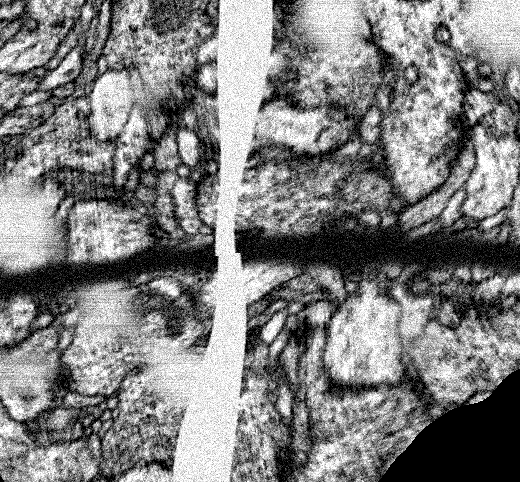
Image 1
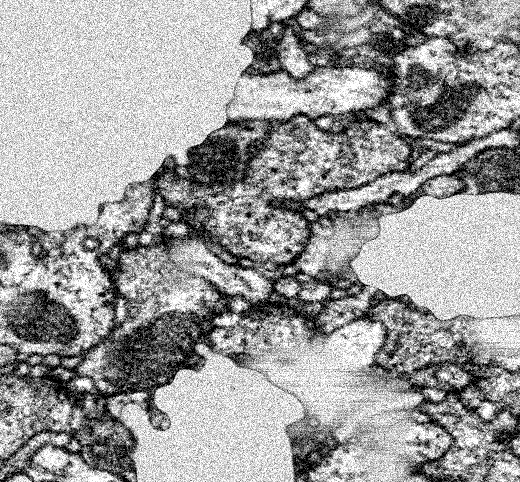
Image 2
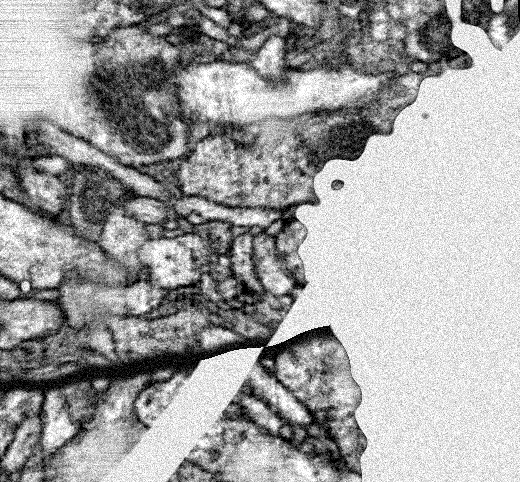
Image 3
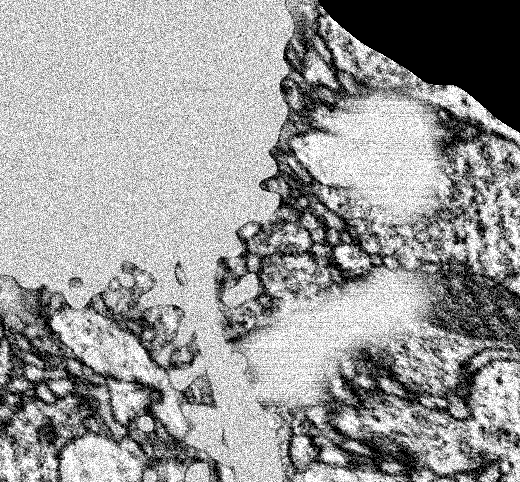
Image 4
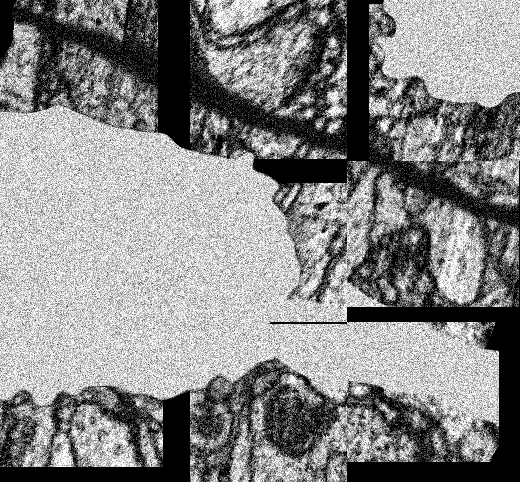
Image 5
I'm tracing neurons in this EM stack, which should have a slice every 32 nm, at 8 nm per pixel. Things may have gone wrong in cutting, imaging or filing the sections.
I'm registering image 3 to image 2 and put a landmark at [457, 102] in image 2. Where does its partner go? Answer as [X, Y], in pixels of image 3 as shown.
[121, 108]

